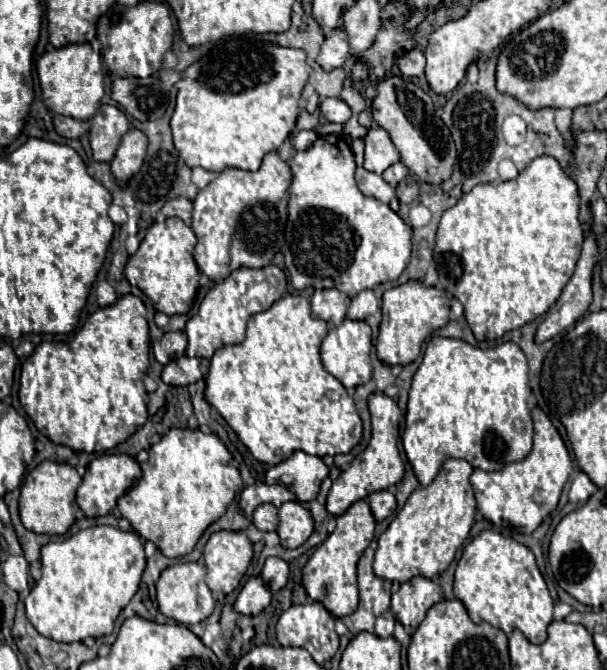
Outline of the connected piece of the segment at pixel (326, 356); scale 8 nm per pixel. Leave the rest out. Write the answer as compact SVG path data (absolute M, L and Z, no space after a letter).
M345 319L339 327L333 327L321 345L321 357L325 369L343 383L347 391L353 391L357 385L367 383L373 375L371 367L371 327L365 321Z

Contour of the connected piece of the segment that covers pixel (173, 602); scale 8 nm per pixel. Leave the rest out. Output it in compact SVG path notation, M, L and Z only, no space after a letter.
M193 561L193 563L177 563L173 567L167 567L159 581L157 581L157 601L159 609L165 617L175 619L181 625L195 625L205 621L215 607L215 599L205 585L205 565L203 561Z

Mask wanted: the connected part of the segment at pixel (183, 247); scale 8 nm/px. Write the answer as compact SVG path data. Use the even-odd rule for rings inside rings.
M169 217L163 223L153 223L149 227L137 253L131 255L125 265L127 281L139 287L151 299L155 309L165 315L187 313L193 305L201 277L193 259L195 243L197 239L191 227L185 225L179 217Z

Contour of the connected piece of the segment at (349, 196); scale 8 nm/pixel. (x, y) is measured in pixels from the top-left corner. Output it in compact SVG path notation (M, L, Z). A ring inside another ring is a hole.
M339 135L319 137L311 149L297 151L289 161L293 169L293 183L289 187L289 221L285 267L295 289L307 287L335 287L349 297L363 289L373 289L379 283L395 281L409 263L411 255L411 227L389 205L365 197L355 183L355 159L347 141Z

